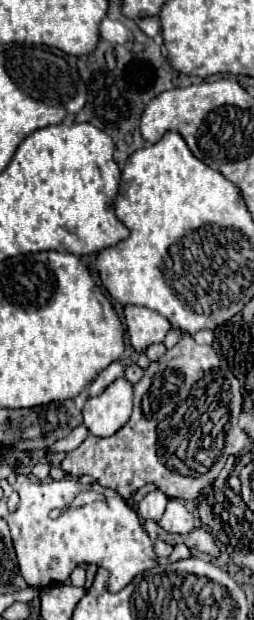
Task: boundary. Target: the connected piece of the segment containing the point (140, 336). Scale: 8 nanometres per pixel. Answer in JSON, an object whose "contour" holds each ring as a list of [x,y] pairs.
{"contour":[[[126,305],[124,315],[130,343],[136,351],[144,351],[148,345],[162,343],[166,333],[172,329],[172,325],[160,313],[146,307]]]}

